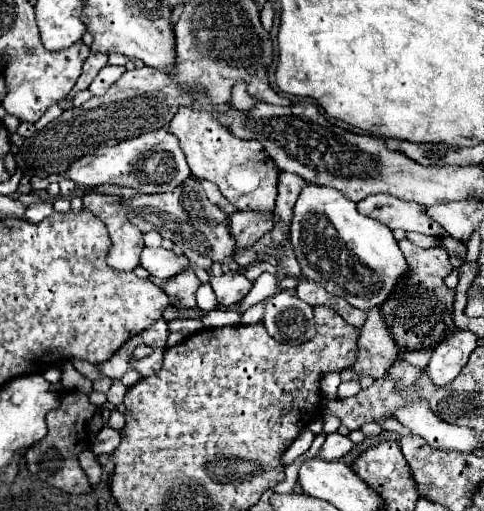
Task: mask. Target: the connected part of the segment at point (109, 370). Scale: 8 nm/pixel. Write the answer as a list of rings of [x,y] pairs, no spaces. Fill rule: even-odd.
[[[138,335],[132,337],[130,341],[126,341],[108,361],[104,361],[104,363],[98,365],[100,375],[110,377],[110,379],[122,379],[122,375],[128,371],[128,355],[134,351],[134,347],[138,343],[142,343],[142,339]]]

